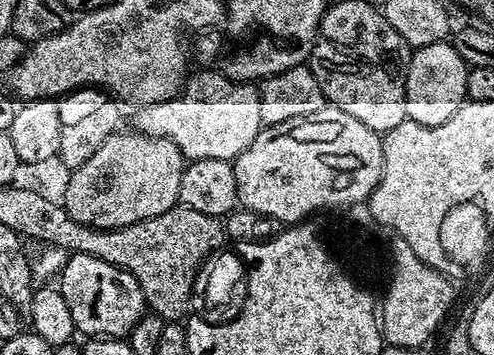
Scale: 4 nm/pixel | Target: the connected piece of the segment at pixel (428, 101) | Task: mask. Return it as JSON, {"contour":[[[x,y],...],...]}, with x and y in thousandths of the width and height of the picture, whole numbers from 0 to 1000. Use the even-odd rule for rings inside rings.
{"contour":[[[899,115],[834,141],[820,228],[824,330],[852,352],[901,352],[945,279],[945,175],[925,149],[919,118]]]}

